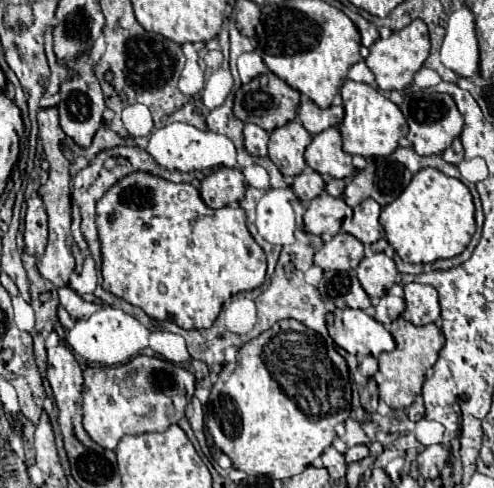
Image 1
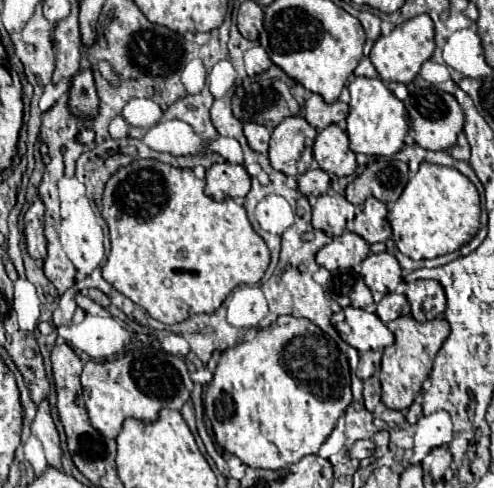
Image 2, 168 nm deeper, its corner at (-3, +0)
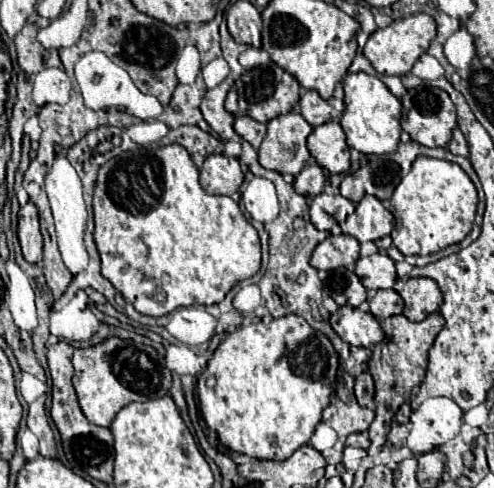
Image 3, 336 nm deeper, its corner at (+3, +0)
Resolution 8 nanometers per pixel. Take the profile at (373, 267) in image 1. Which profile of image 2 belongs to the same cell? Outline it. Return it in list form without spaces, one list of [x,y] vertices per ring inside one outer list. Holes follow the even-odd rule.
[[[372,253],[362,261],[362,277],[370,291],[386,295],[402,281],[402,269],[392,253]]]

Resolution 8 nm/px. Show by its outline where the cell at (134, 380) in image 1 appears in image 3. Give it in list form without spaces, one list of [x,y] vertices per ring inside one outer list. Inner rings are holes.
[[[110,337],[96,347],[76,349],[72,357],[72,365],[74,365],[72,383],[82,413],[90,423],[98,427],[110,427],[116,413],[128,403],[132,401],[144,403],[148,401],[150,393],[154,393],[154,399],[166,397],[172,389],[172,371],[166,367],[164,355],[160,355],[150,345],[134,343],[132,339]]]

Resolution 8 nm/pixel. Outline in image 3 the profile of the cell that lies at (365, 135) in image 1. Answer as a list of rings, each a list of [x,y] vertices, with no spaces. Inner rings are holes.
[[[348,73],[344,79],[344,115],[340,119],[340,125],[346,133],[346,143],[350,149],[356,149],[366,155],[382,155],[382,153],[394,153],[402,127],[402,103],[386,89],[386,85],[376,75],[368,73]]]

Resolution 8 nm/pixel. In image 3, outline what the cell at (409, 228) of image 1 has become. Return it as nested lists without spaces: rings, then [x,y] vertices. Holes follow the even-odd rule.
[[[418,157],[410,173],[400,181],[392,199],[390,213],[394,215],[392,243],[404,255],[432,255],[448,245],[460,243],[472,229],[478,205],[478,193],[470,177],[450,161]]]

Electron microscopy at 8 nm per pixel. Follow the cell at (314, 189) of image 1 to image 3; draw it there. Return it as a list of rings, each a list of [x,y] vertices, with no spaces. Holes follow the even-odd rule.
[[[316,163],[314,165],[306,165],[294,177],[294,189],[296,189],[296,193],[300,193],[304,197],[316,197],[316,195],[320,195],[322,189],[324,189],[324,183],[326,183],[324,171]]]

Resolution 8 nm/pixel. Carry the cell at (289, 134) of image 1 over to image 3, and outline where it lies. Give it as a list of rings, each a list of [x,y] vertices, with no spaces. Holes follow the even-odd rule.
[[[298,111],[278,115],[268,123],[266,137],[260,145],[260,165],[278,173],[300,173],[310,157],[306,147],[310,133],[312,125]]]

